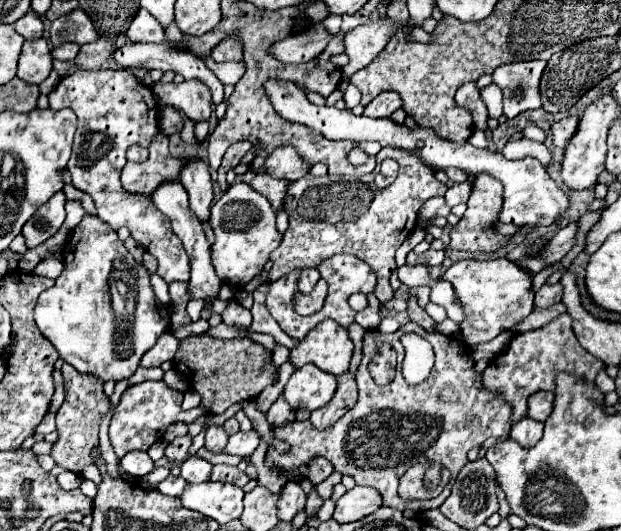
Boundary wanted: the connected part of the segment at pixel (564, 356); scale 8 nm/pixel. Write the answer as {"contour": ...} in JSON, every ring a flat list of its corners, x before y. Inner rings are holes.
{"contour":[[561,314,543,328,515,334,509,348,489,362,481,380,485,390,503,396,511,406,511,422,519,422,527,416,527,398,541,390,555,390,555,376,559,372,573,374,577,380,593,382,601,368,605,368,605,364,581,348,573,332,571,316]]}

